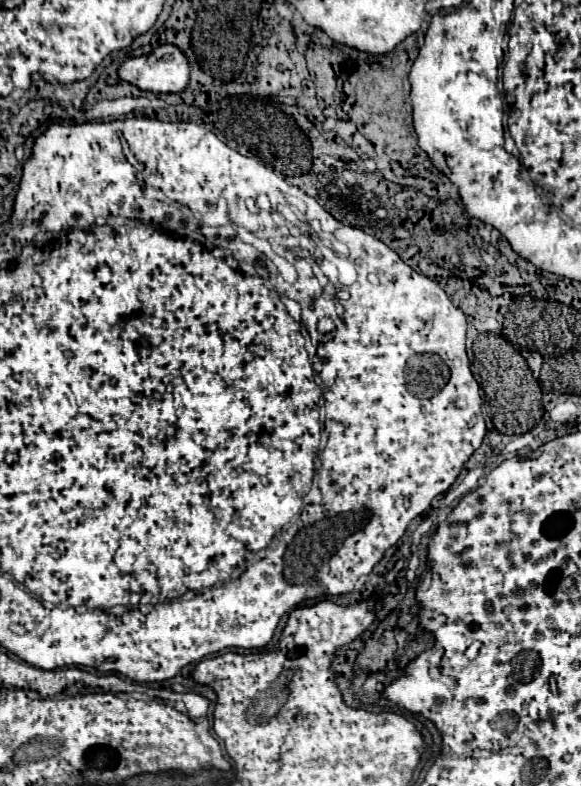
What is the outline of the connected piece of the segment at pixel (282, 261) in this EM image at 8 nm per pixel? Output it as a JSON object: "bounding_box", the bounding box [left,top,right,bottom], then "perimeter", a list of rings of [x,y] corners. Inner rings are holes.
{"bounding_box":[268,254,297,283],"perimeter":[[[271,254],[271,257],[268,258],[273,261],[284,280],[287,280],[288,283],[295,283],[297,281],[297,271],[285,258],[274,254]]]}

